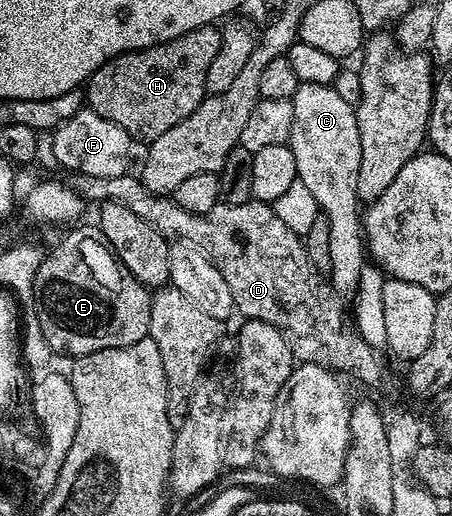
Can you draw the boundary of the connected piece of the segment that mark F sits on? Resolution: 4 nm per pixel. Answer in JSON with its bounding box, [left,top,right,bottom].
[51,109,134,177]

